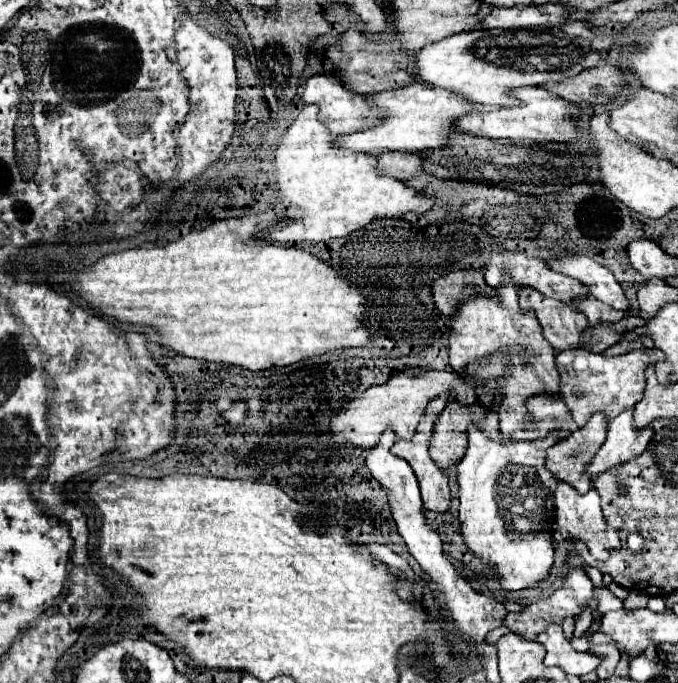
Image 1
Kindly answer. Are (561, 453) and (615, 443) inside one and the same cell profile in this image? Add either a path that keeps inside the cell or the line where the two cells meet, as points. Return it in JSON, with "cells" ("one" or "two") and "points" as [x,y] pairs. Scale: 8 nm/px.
{"cells":"two","points":[[592,480],[592,477],[588,472],[588,468],[591,464],[592,458],[595,458],[597,451],[600,449],[600,446],[605,442],[609,421]]}

